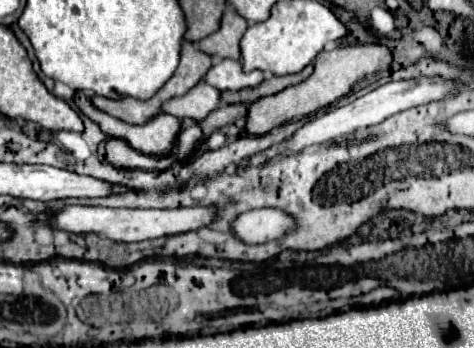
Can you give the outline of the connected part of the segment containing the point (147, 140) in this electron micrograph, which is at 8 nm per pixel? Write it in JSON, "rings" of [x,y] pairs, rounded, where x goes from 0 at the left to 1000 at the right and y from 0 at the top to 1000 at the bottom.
{"rings":[[[160,264],[160,299],[165,299],[165,310],[169,310],[190,345],[198,345],[198,351],[215,368],[215,379],[219,379],[224,391],[232,391],[232,397],[257,397],[257,402],[266,402],[278,425],[287,425],[291,437],[316,443],[316,448],[354,448],[354,443],[367,431],[371,397],[376,397],[376,385],[380,385],[380,374],[384,374],[380,345],[367,339],[367,333],[359,333],[359,328],[333,328],[329,339],[321,339],[316,351],[308,351],[308,356],[300,356],[300,362],[266,356],[266,351],[257,351],[257,345],[249,345],[249,339],[241,339],[241,333],[215,322],[215,316],[207,316],[207,310],[194,299],[190,276],[181,276],[177,264]]]}

